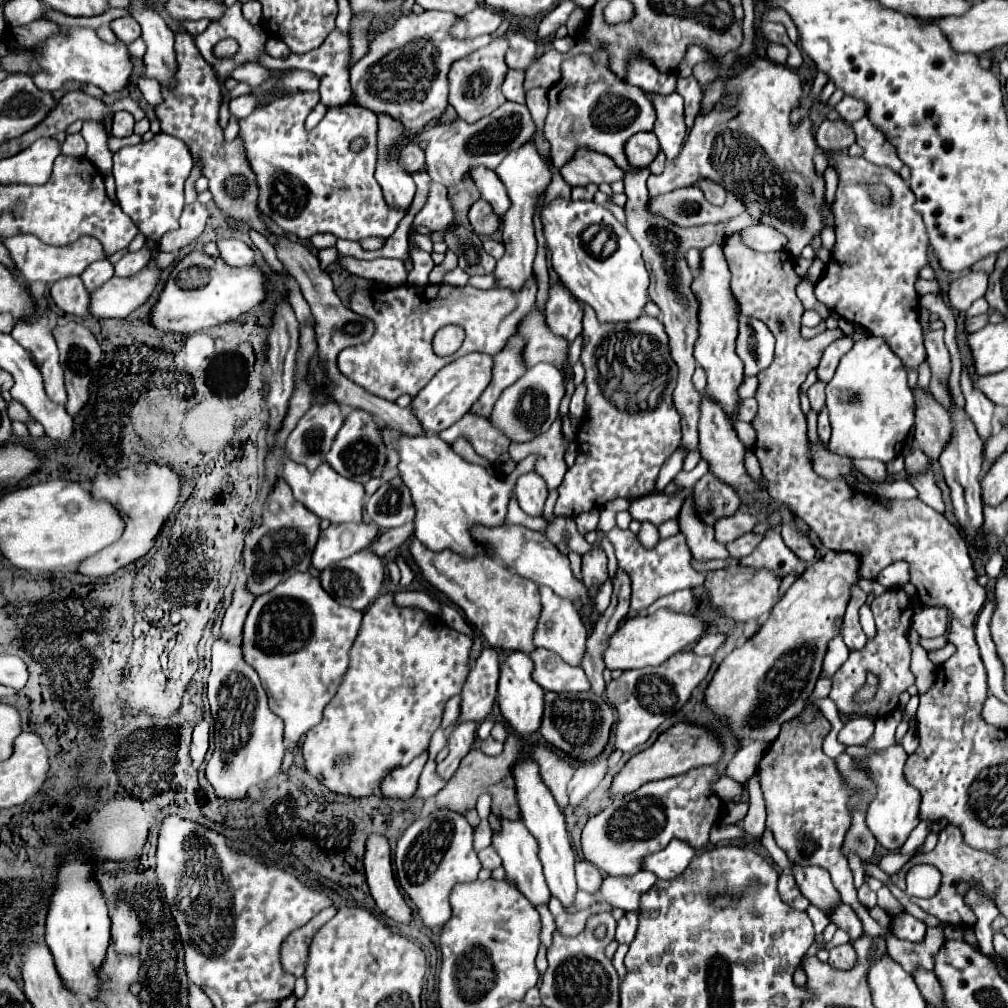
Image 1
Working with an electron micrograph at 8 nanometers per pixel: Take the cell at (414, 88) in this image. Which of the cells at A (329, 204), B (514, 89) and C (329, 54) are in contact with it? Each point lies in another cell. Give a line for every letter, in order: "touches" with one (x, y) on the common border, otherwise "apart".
A: touches (365, 107)
B: apart
C: touches (349, 80)

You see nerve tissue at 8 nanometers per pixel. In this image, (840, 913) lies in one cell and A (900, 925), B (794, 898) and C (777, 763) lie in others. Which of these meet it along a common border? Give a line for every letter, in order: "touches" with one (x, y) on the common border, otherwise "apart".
A: apart
B: apart
C: touches (856, 914)

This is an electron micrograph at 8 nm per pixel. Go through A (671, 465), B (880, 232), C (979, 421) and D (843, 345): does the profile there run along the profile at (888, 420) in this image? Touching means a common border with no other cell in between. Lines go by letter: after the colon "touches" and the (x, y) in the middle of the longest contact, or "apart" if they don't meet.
A: apart
B: touches (890, 348)
C: apart
D: touches (839, 362)

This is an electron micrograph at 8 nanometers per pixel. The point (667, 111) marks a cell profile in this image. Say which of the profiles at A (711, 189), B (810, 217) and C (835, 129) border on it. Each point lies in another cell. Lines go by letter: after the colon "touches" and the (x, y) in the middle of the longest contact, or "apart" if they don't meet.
A: apart
B: touches (679, 152)
C: apart

